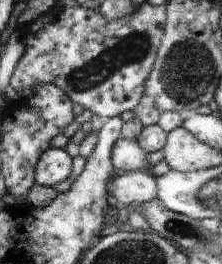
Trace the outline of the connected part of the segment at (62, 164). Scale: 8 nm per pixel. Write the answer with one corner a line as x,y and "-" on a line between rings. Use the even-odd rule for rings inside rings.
50,146
40,156
34,181
44,187
55,187
71,174
72,158
64,149

